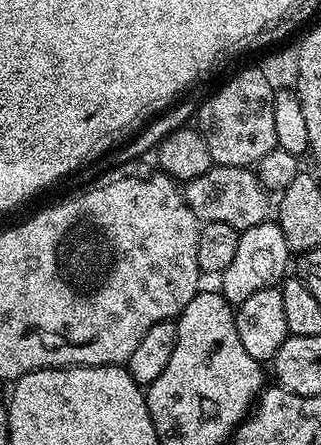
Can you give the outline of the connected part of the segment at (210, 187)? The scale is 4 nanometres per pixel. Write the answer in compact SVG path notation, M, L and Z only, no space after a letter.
M213 164L204 175L185 182L184 192L188 207L192 207L202 223L228 223L228 227L241 231L256 227L256 223L264 223L272 213L271 194L260 183L257 172L245 165L228 167Z

